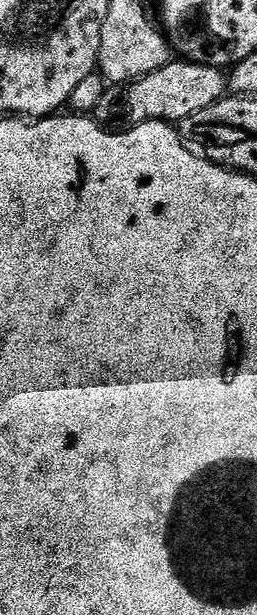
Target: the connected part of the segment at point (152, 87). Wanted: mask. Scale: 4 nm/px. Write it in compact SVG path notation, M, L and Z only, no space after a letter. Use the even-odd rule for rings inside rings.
M177 58L167 66L142 76L140 80L132 81L126 96L125 91L121 86L106 87L103 102L95 113L98 121L109 122L105 120L113 120L118 115L117 120L121 123L118 125L121 126L145 124L149 120L180 122L191 114L199 114L199 110L207 110L207 106L222 99L227 92L227 76L222 69L210 64L194 64L192 60ZM124 108L126 113L121 112Z

